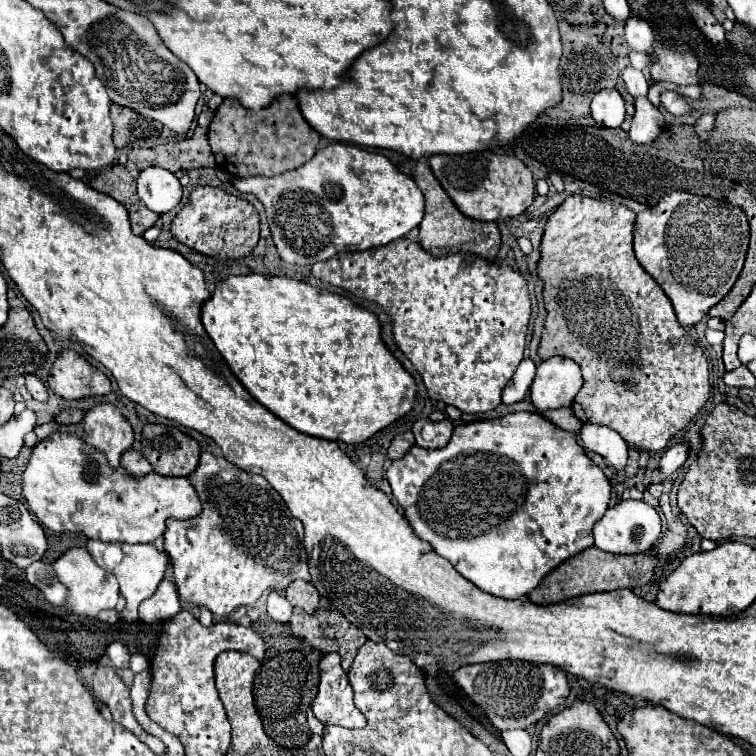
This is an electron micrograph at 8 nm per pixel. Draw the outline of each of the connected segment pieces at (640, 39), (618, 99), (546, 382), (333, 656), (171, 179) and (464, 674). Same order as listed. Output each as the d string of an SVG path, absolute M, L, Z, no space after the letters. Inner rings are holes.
M632 16L632 18L628 18L624 30L626 30L626 42L632 50L642 52L642 54L652 54L656 38L654 38L654 32L648 26L648 22Z
M616 88L600 90L592 98L592 118L596 120L598 126L618 128L624 122L624 116L626 116L624 98Z
M554 356L544 360L530 386L530 398L538 412L570 406L582 388L582 372L574 360Z
M338 652L324 654L318 668L320 668L320 686L312 702L314 716L322 724L364 728L366 718L354 706L354 692L346 672L340 666L340 654Z
M146 168L138 176L138 196L156 214L166 214L182 198L178 178L164 168Z
M494 662L494 664L470 664L454 672L456 684L486 712L488 720L498 730L528 728L540 718L556 710L570 692L566 674L552 664L530 662Z

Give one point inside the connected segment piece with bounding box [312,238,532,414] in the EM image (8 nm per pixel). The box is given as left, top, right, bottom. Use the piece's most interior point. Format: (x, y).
(462, 321)

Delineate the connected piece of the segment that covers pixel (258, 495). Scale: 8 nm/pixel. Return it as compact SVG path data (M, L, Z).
M202 452L202 458L200 458L198 468L188 476L188 480L196 488L196 492L198 492L198 496L202 500L202 512L196 518L190 518L190 520L168 518L166 532L164 532L164 552L170 556L170 562L172 562L172 568L174 568L174 578L176 578L176 588L178 588L180 598L188 600L194 606L206 606L216 616L224 616L224 614L230 614L238 606L248 606L248 604L256 602L266 590L286 590L288 584L292 584L298 578L300 580L310 580L308 564L306 564L306 550L304 550L304 542L302 542L302 538L304 538L302 522L290 514L290 510L286 508L282 496L276 494L276 490L268 484L266 478L256 476L256 474L248 474L248 472L236 468L234 464L226 462L222 456L214 456L210 452Z

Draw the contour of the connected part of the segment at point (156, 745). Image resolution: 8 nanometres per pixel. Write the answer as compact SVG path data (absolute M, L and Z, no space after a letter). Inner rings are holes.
M100 666L94 672L94 680L92 680L92 694L94 698L98 698L100 702L104 702L114 720L122 726L126 726L130 732L134 732L150 750L154 752L164 752L164 744L150 736L146 730L142 730L142 726L136 722L134 712L132 712L132 700L130 700L130 688L122 682L122 678L114 672L114 668L108 666Z

